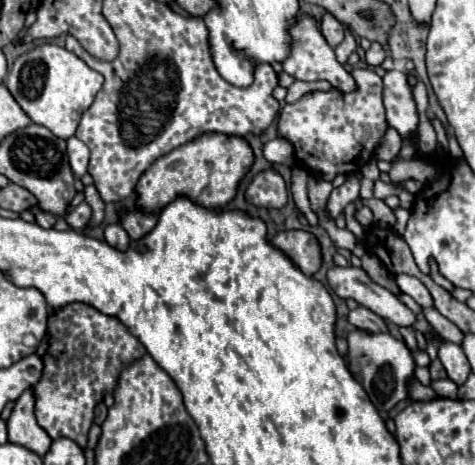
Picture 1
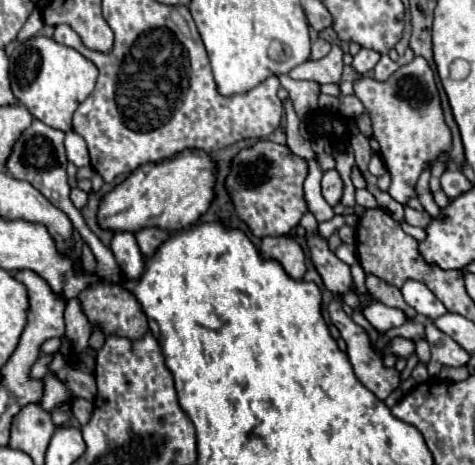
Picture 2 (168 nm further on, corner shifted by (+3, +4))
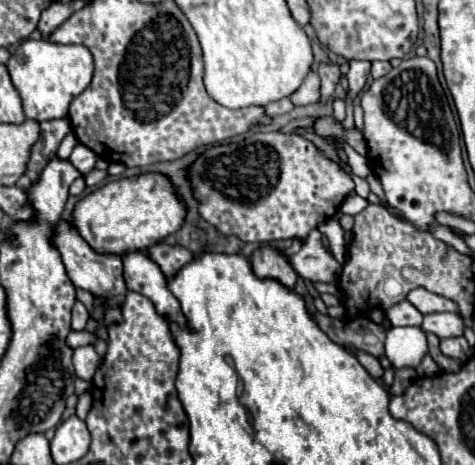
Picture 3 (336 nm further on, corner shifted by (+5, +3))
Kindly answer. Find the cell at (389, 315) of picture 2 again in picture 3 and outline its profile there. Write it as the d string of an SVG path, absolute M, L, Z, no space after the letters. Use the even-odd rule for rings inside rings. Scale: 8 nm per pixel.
M401 301L397 305L393 305L389 311L387 311L387 317L391 321L391 325L421 325L421 319L423 315L409 303L409 301Z

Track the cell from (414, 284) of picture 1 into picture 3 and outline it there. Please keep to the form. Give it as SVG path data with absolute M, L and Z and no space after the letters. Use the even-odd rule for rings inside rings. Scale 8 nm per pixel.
M423 287L413 289L413 291L407 295L407 301L411 301L423 315L425 315L425 313L437 313L437 311L451 311L451 313L457 313L457 315L459 315L459 307L457 307L455 301L445 299L445 297L437 295L437 293L425 291Z

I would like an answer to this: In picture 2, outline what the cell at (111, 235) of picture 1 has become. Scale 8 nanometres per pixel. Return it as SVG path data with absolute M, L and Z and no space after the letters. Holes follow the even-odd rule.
M115 232L111 238L111 246L121 272L127 278L139 278L143 272L143 254L139 252L135 236L131 232Z

